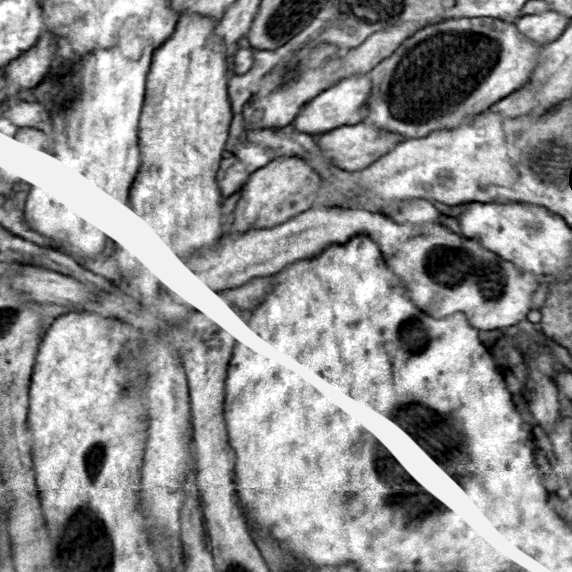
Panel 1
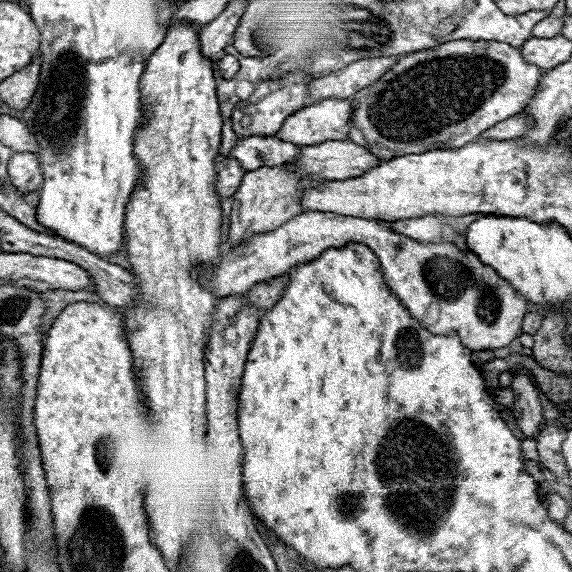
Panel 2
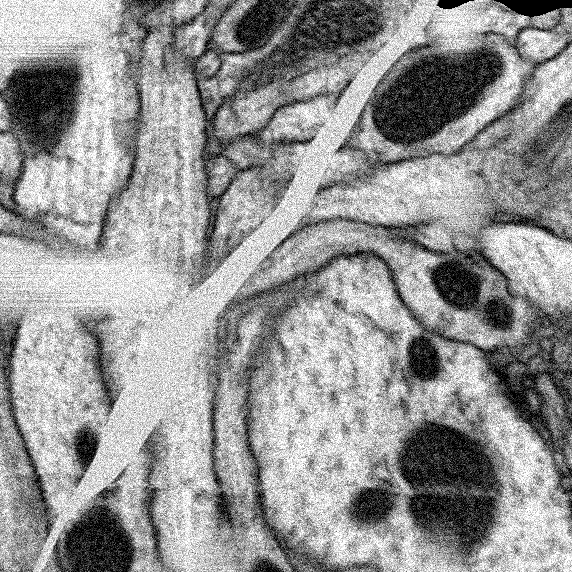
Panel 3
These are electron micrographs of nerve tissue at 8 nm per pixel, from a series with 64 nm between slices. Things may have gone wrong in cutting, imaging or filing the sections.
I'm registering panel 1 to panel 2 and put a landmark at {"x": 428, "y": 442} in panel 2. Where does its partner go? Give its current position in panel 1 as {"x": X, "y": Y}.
{"x": 439, "y": 425}

